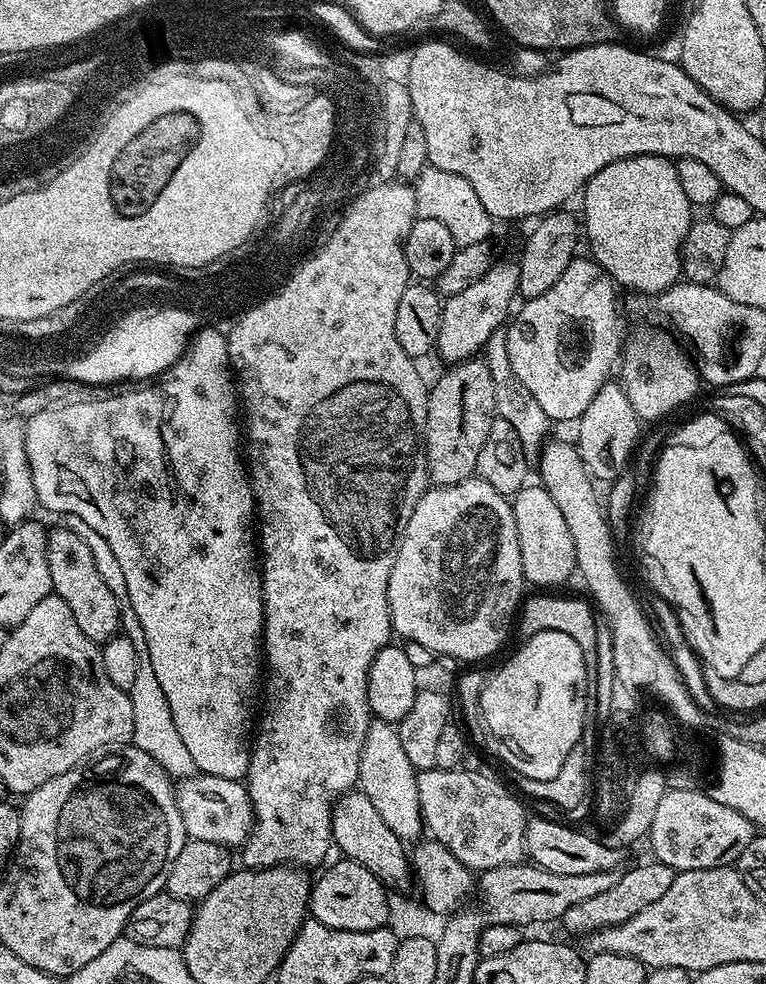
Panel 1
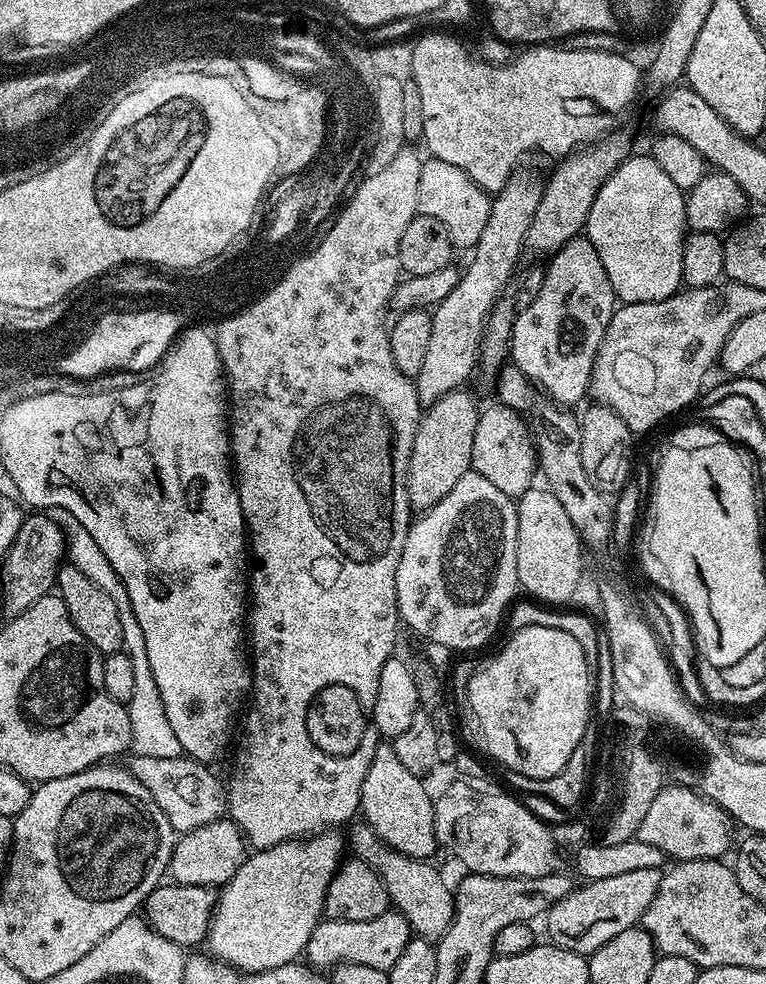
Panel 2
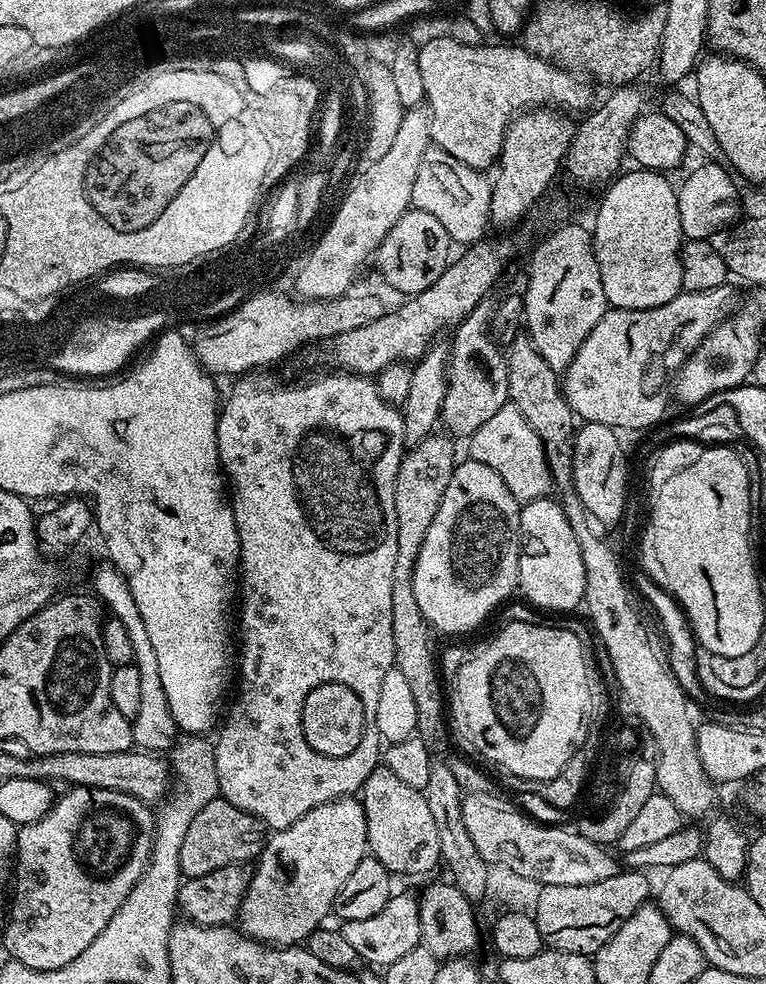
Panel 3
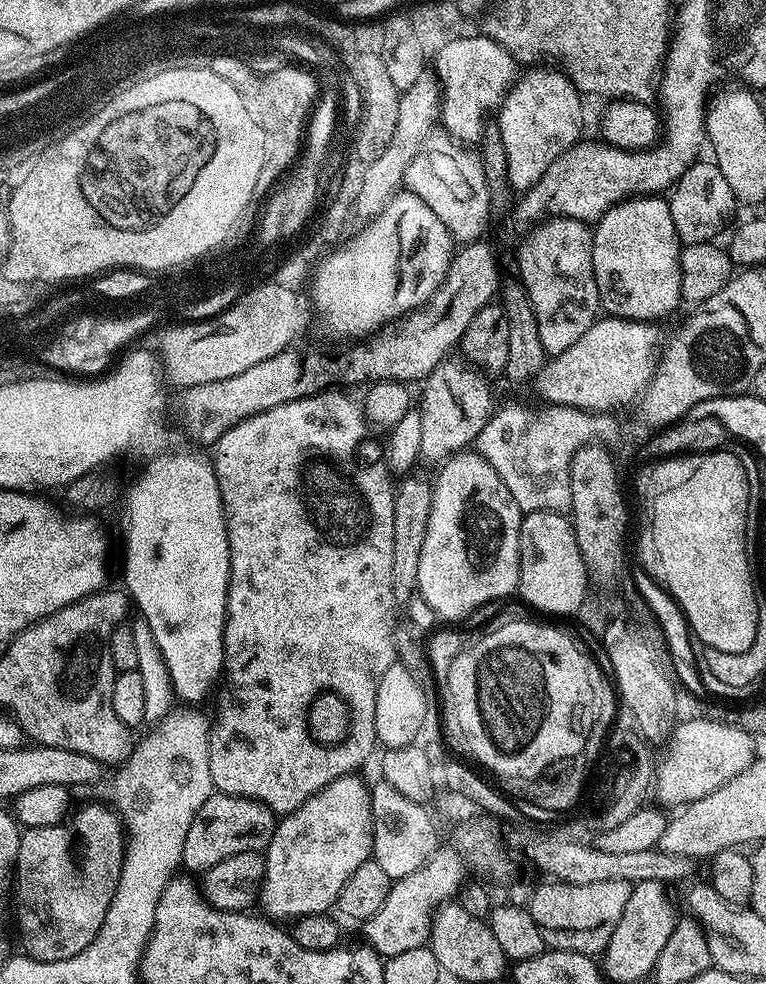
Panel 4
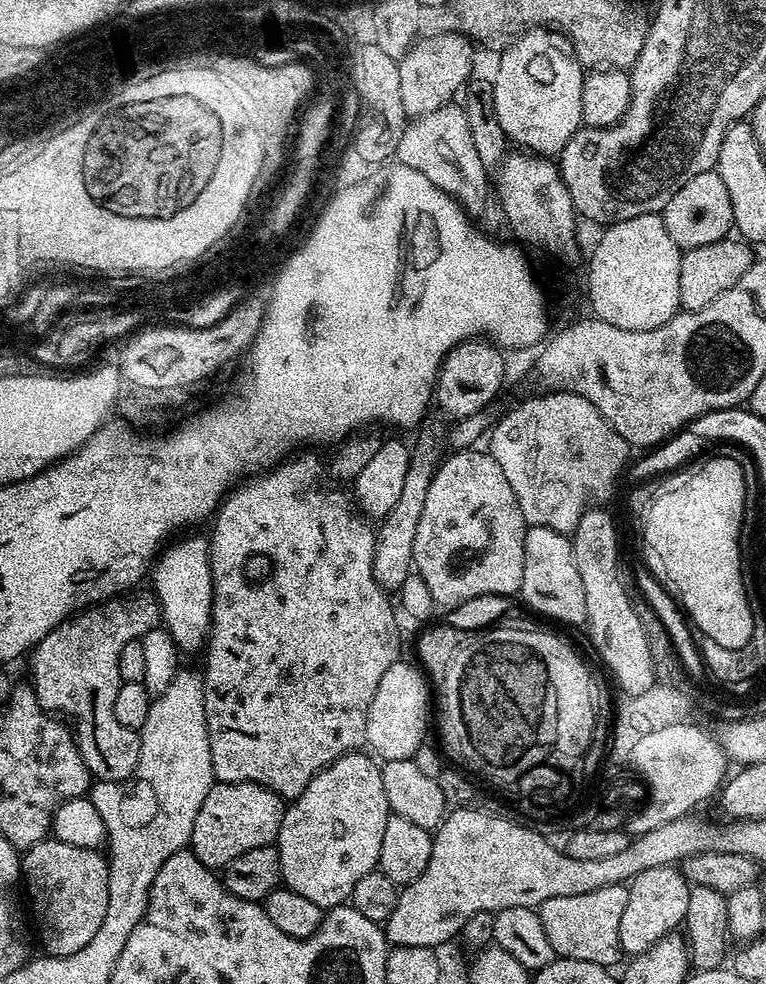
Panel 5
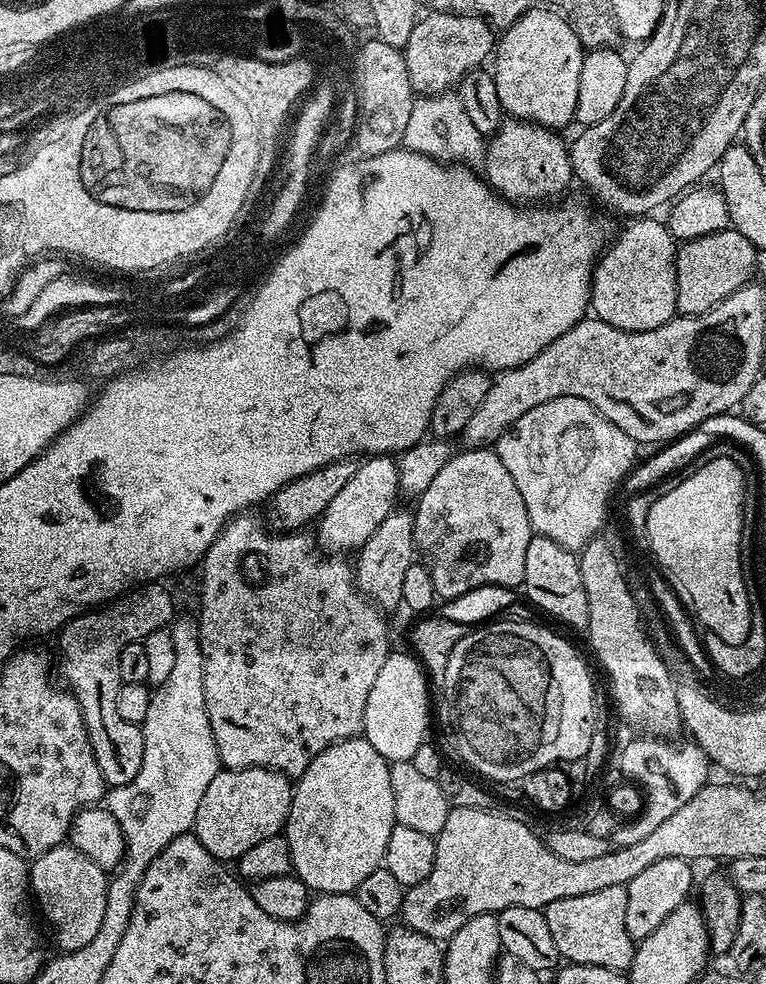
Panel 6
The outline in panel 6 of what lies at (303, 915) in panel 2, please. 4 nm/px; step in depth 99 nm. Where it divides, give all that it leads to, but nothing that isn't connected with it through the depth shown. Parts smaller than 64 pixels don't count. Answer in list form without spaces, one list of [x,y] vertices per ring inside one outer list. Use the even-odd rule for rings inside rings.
[[[363,735],[353,736],[351,740],[339,740],[338,743],[332,744],[326,750],[322,750],[322,754],[318,754],[310,762],[310,766],[306,766],[306,770],[295,781],[292,790],[292,805],[290,806],[290,814],[288,821],[284,823],[284,831],[282,835],[286,838],[286,842],[290,846],[290,858],[292,859],[292,872],[302,883],[305,884],[313,893],[323,894],[342,894],[343,892],[355,893],[356,887],[366,879],[369,874],[374,874],[374,870],[378,870],[384,863],[384,855],[386,854],[386,842],[390,842],[390,830],[396,828],[396,815],[394,814],[394,790],[390,790],[390,764],[382,758],[382,754],[378,754],[378,750],[374,750],[374,746],[370,746],[370,742],[365,740]]]

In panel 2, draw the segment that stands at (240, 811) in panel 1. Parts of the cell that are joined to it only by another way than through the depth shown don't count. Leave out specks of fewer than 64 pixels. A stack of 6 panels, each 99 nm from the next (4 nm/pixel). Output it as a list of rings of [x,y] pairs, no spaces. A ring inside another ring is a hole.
[[[183,754],[174,758],[146,758],[145,756],[133,755],[131,759],[132,761],[127,761],[126,764],[128,771],[134,774],[134,778],[138,778],[138,782],[142,782],[142,786],[146,786],[146,790],[150,790],[150,794],[154,794],[154,802],[158,802],[158,806],[162,806],[162,814],[166,814],[166,818],[170,818],[170,826],[177,834],[198,830],[198,826],[206,826],[225,815],[225,781],[219,780],[208,769],[211,767],[207,763],[194,760],[192,757]]]

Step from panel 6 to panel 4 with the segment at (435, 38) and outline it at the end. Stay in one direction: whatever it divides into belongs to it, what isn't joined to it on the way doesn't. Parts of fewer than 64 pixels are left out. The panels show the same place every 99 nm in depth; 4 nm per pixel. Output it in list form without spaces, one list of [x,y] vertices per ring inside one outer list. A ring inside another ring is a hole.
[[[421,78],[401,92],[398,102],[398,126],[394,126],[394,138],[390,138],[390,146],[382,150],[375,160],[375,168],[372,168],[368,174],[368,180],[365,182],[365,201],[375,202],[381,200],[387,192],[394,190],[398,192],[404,184],[404,175],[418,150],[426,142],[426,138],[433,135],[438,121],[441,119],[440,106],[442,103],[442,89],[439,79]]]

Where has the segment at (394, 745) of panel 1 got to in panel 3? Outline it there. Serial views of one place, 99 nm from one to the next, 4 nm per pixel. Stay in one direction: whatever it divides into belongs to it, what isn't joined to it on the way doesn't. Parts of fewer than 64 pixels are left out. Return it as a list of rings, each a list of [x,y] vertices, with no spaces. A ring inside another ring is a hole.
[[[377,766],[366,778],[362,789],[362,803],[366,814],[366,838],[368,839],[368,850],[386,870],[400,876],[420,876],[423,872],[432,872],[436,863],[441,863],[437,823],[427,805],[427,798],[423,791],[414,786],[406,786],[406,782],[394,774],[394,770]]]

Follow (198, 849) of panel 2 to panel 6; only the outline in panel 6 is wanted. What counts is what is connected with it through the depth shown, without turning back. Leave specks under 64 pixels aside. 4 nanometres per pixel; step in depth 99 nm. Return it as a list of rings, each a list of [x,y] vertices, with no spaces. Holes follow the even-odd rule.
[[[224,768],[206,786],[194,825],[194,835],[216,860],[236,862],[246,850],[284,831],[294,784],[273,768]]]

